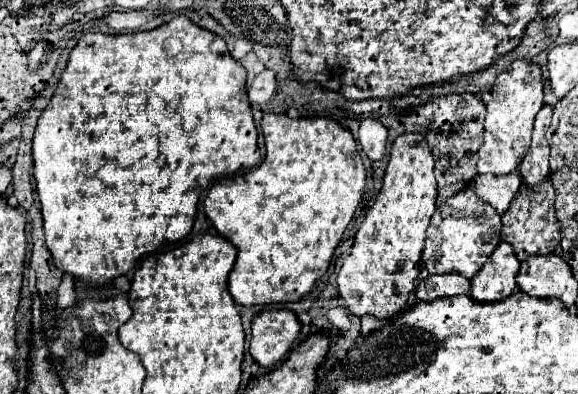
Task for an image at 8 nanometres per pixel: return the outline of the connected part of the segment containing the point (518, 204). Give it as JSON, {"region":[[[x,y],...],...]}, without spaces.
{"region":[[[545,179],[535,189],[529,189],[525,183],[521,183],[509,209],[505,211],[505,215],[501,215],[501,221],[501,239],[513,247],[519,261],[525,261],[529,255],[553,253],[555,247],[561,243],[561,227],[555,217],[555,191],[551,181]]]}

